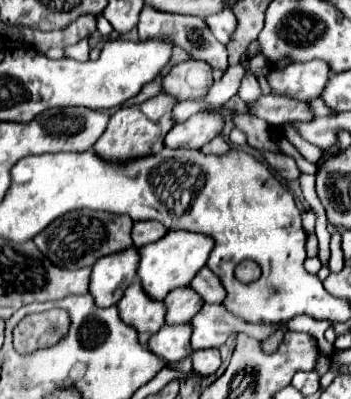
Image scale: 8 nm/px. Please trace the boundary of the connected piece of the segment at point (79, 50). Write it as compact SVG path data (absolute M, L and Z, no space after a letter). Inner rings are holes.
M83 39L83 41L77 43L77 45L65 47L63 51L65 51L65 57L67 57L67 59L77 59L77 61L89 59L89 45L87 45L87 39Z

